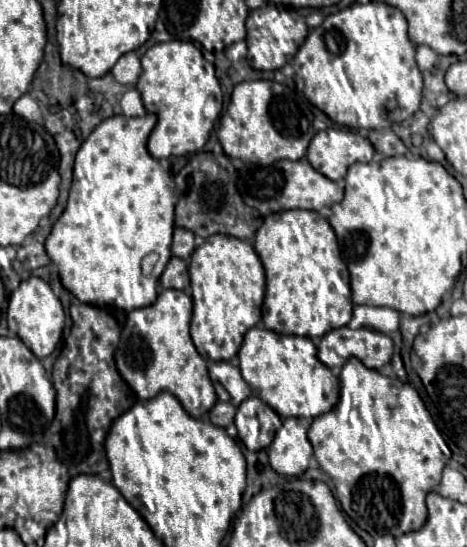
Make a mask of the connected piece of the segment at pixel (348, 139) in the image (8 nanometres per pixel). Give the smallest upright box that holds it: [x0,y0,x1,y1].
[307,127,375,181]

